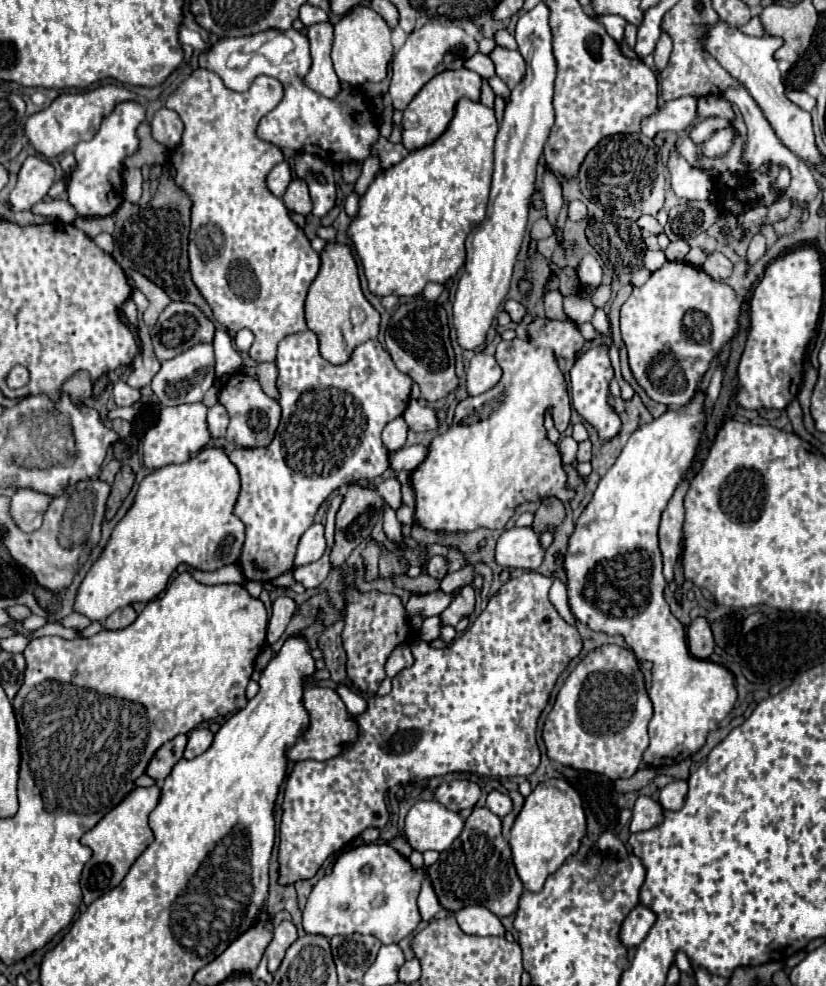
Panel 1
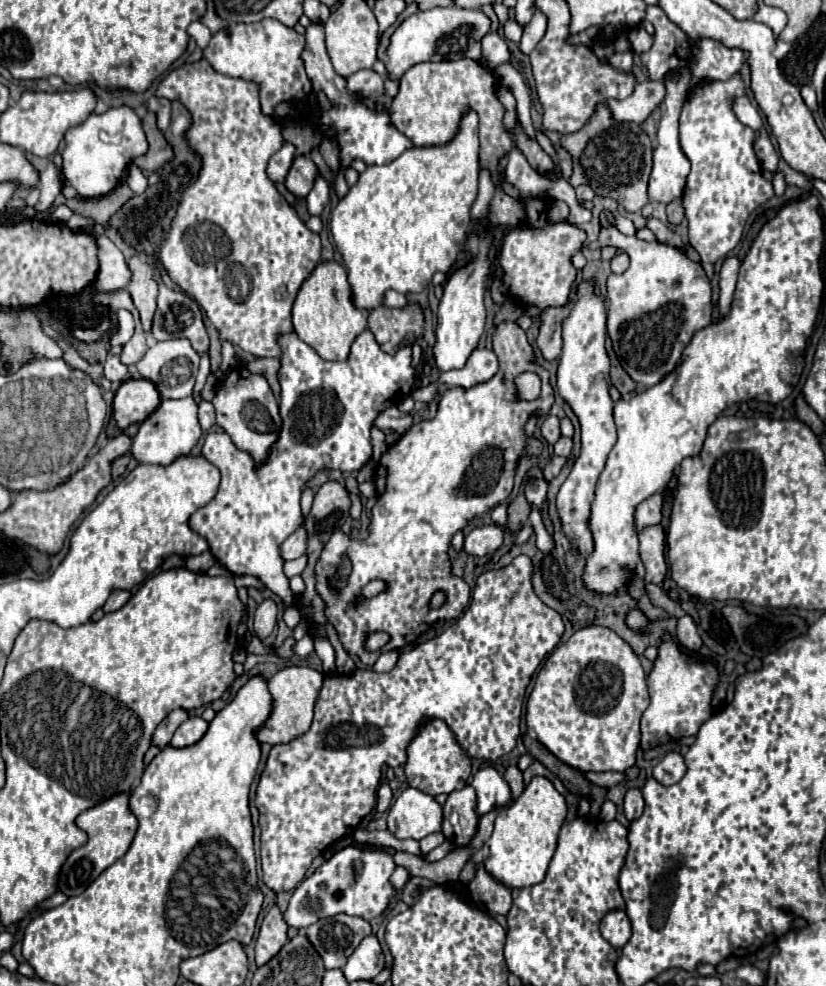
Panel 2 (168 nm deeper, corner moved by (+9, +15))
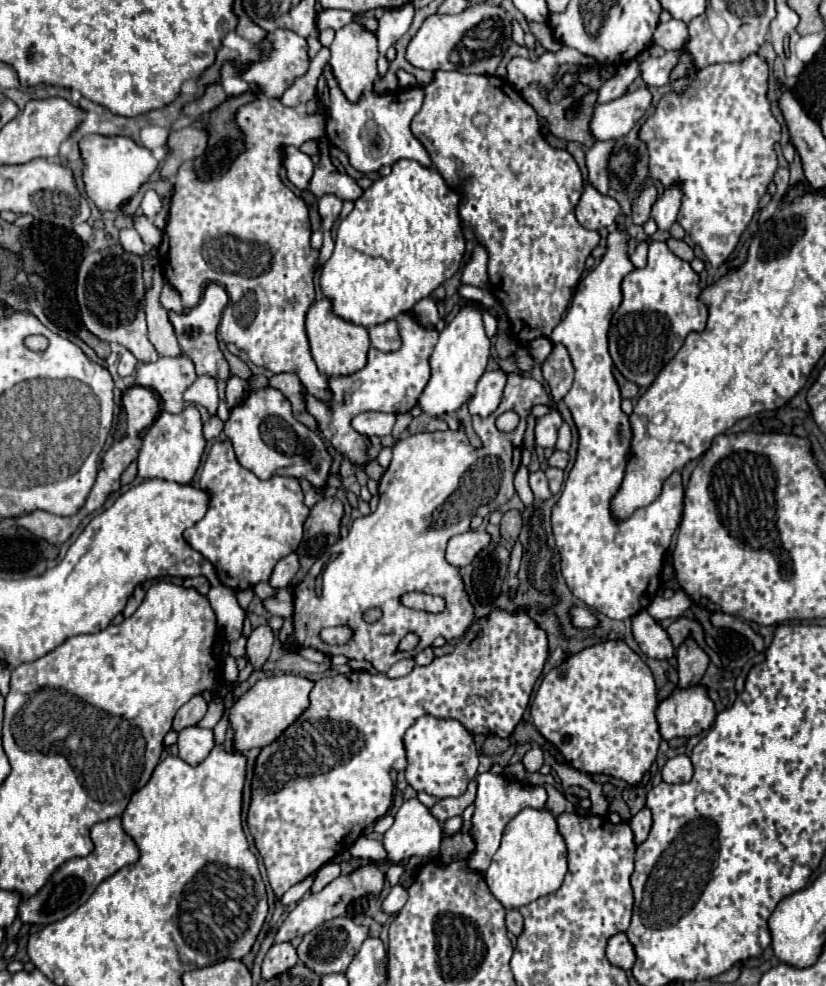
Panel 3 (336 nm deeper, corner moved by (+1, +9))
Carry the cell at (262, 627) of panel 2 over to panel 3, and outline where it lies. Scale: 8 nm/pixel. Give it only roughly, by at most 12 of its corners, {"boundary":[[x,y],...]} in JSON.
{"boundary":[[270,625],[252,631],[246,657],[256,669],[264,667],[274,645]]}

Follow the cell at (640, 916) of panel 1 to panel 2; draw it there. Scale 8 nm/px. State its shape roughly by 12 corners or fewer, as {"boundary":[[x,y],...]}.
{"boundary":[[624,911],[608,913],[600,923],[602,937],[622,949],[630,935]]}

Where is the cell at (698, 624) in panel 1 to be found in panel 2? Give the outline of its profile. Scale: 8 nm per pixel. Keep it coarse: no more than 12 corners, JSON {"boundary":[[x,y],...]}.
{"boundary":[[690,615],[678,619],[678,643],[686,651],[698,651],[702,639]]}

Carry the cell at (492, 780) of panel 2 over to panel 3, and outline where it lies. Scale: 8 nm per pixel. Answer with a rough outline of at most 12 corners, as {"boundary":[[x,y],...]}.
{"boundary":[[478,775],[472,815],[476,853],[466,869],[486,871],[508,821],[544,807],[542,787]]}

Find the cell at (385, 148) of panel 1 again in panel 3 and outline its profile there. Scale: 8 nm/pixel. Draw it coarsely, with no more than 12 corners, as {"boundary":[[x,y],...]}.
{"boundary":[[330,65],[326,139],[356,171],[432,165],[410,131],[422,87],[350,103]]}

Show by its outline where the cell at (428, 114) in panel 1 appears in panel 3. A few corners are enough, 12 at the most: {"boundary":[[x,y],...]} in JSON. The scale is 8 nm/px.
{"boundary":[[434,71],[412,133],[550,337],[600,241],[582,173],[494,75]]}

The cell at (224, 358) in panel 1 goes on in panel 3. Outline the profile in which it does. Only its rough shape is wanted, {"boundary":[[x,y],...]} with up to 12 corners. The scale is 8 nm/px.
{"boundary":[[198,377],[184,401],[204,405],[210,415],[218,407],[216,379]]}

